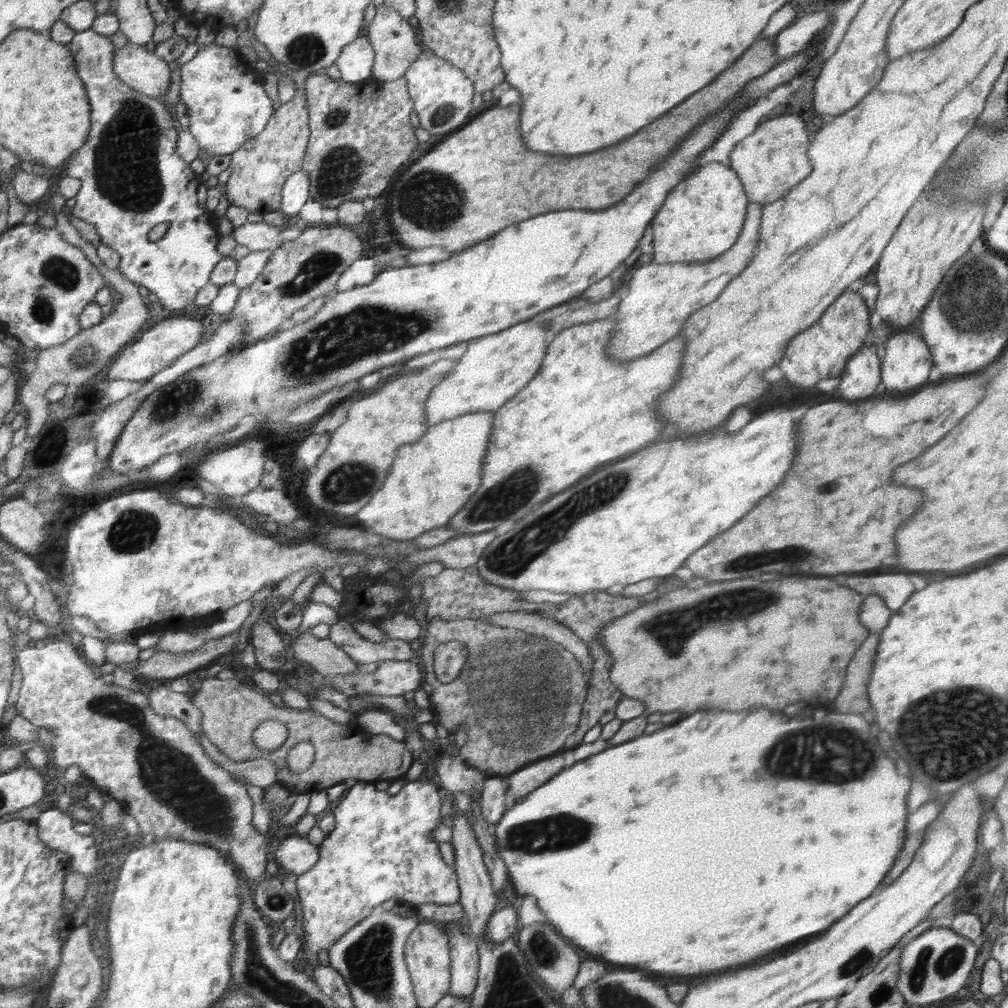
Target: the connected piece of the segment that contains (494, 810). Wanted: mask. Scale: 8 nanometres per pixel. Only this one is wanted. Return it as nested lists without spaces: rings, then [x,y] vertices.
[[[488,776],[481,792],[480,808],[489,830],[498,824],[504,811],[509,807],[506,777]]]

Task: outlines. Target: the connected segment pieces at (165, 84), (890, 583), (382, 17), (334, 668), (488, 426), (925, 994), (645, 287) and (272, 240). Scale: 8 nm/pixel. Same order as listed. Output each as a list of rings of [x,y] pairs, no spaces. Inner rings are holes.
[[[128,43],[115,52],[115,69],[121,79],[136,90],[153,96],[167,98],[173,87],[170,63],[154,54],[147,45]]]
[[[880,574],[880,576],[844,576],[840,585],[847,585],[856,592],[868,595],[878,595],[884,599],[886,606],[897,611],[903,602],[916,592],[906,574]]]
[[[383,3],[376,8],[376,16],[366,29],[369,43],[376,52],[372,76],[381,81],[393,81],[404,76],[408,67],[424,52],[417,29],[413,29],[408,20],[402,19],[398,12]]]
[[[308,631],[301,633],[292,646],[294,655],[307,663],[315,671],[327,676],[339,676],[339,674],[351,674],[355,672],[358,664],[348,658],[343,650],[340,650],[328,637],[319,639]]]
[[[473,412],[446,420],[430,426],[422,439],[400,447],[391,464],[392,476],[388,476],[384,488],[376,492],[376,500],[372,500],[372,504],[368,504],[368,508],[364,508],[360,516],[356,516],[362,522],[362,527],[394,540],[412,541],[424,532],[449,524],[471,496],[479,491],[483,480],[483,462],[490,446],[491,430],[495,421],[493,413]]]
[[[932,926],[904,946],[899,960],[899,991],[910,1004],[940,1002],[964,988],[976,956],[978,948],[969,938],[950,928]]]
[[[752,203],[739,240],[718,258],[706,263],[664,263],[651,262],[640,266],[632,280],[630,291],[622,298],[613,318],[617,320],[615,331],[609,342],[608,356],[616,360],[636,360],[662,347],[669,340],[679,336],[684,323],[692,313],[714,302],[726,290],[728,283],[735,279],[754,260],[756,242],[759,242],[760,217],[763,205]]]
[[[246,221],[242,226],[234,228],[233,236],[237,244],[246,246],[251,251],[266,250],[272,251],[281,245],[281,231],[286,231],[286,227],[272,226],[265,221]]]

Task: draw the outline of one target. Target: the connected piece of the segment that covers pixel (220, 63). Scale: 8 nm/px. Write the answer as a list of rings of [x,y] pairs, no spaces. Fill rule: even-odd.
[[[213,42],[202,47],[181,69],[181,98],[189,108],[189,129],[203,150],[213,157],[234,155],[243,144],[259,135],[275,114],[272,100],[264,92],[254,70],[238,60],[237,50]]]

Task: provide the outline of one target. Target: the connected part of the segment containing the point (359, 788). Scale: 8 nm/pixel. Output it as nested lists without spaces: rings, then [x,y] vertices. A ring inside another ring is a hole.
[[[417,780],[404,781],[398,794],[389,795],[378,791],[373,782],[356,781],[339,801],[332,806],[335,827],[319,845],[319,858],[314,866],[298,876],[296,882],[299,902],[302,903],[302,930],[304,962],[320,950],[329,950],[346,932],[360,921],[380,909],[382,902],[396,898],[399,904],[408,902],[420,907],[424,904],[455,904],[462,891],[458,874],[453,866],[448,866],[440,853],[440,842],[430,842],[426,838],[428,830],[440,824],[438,816],[438,786]]]

